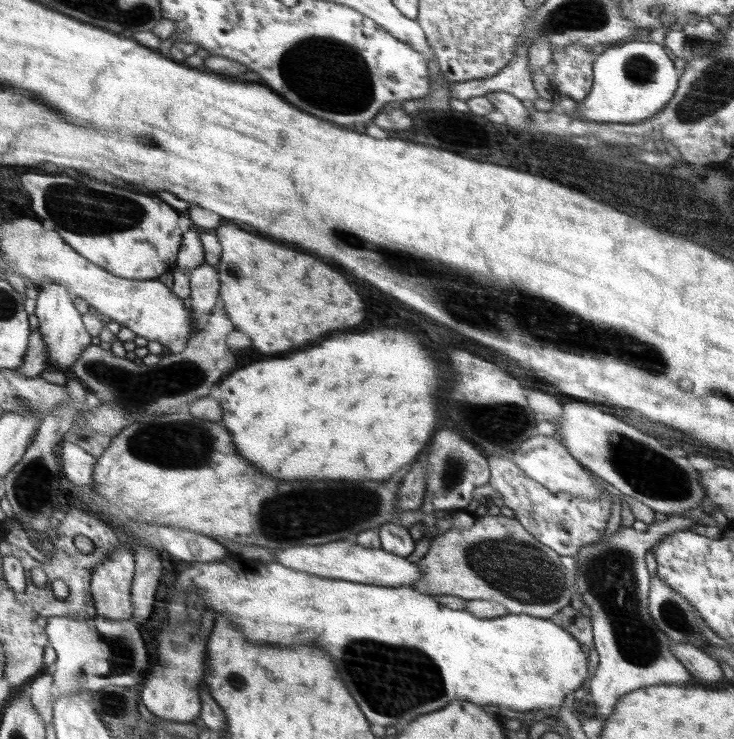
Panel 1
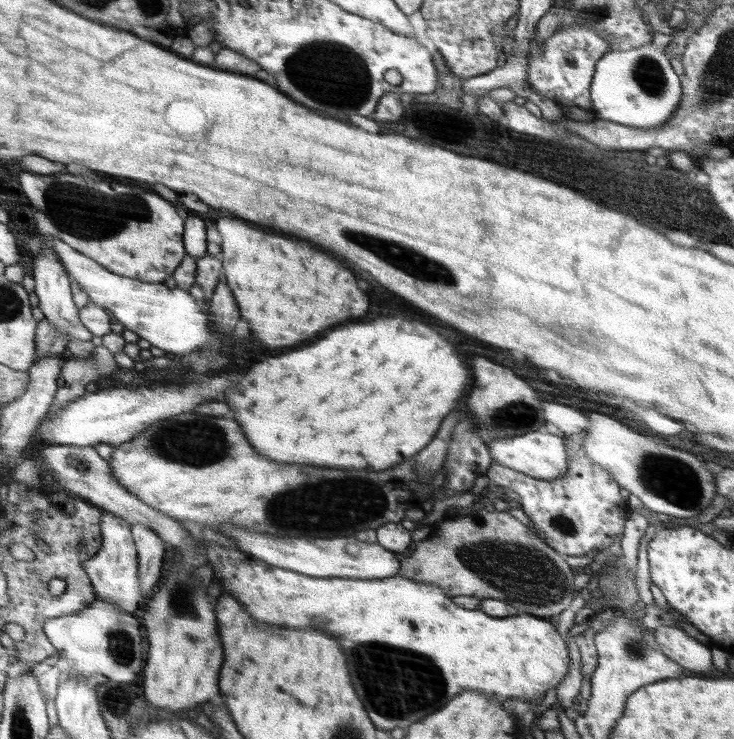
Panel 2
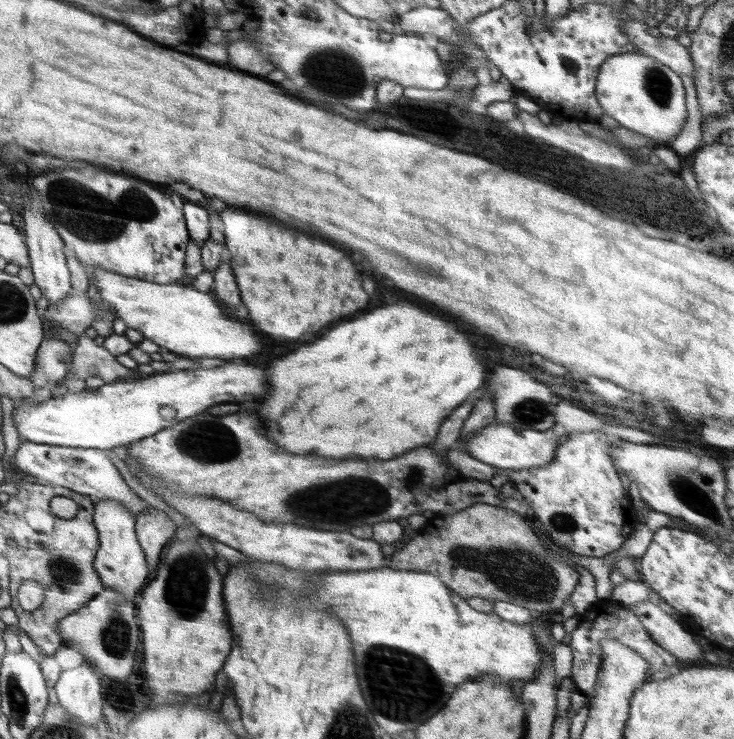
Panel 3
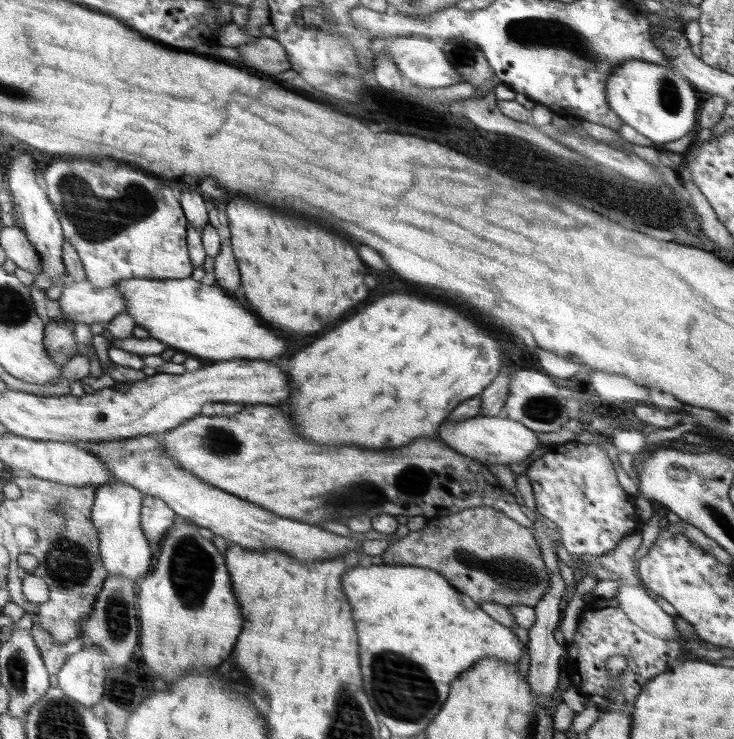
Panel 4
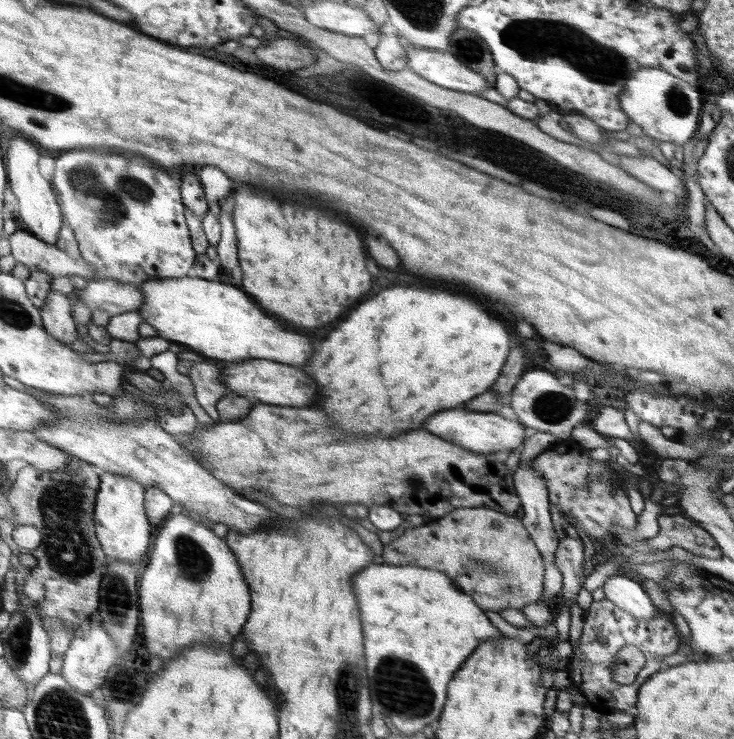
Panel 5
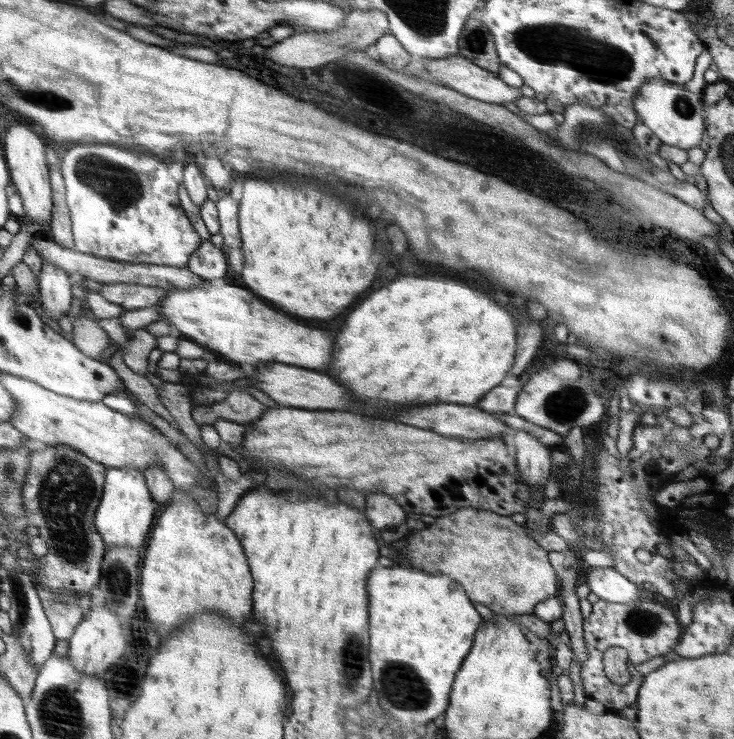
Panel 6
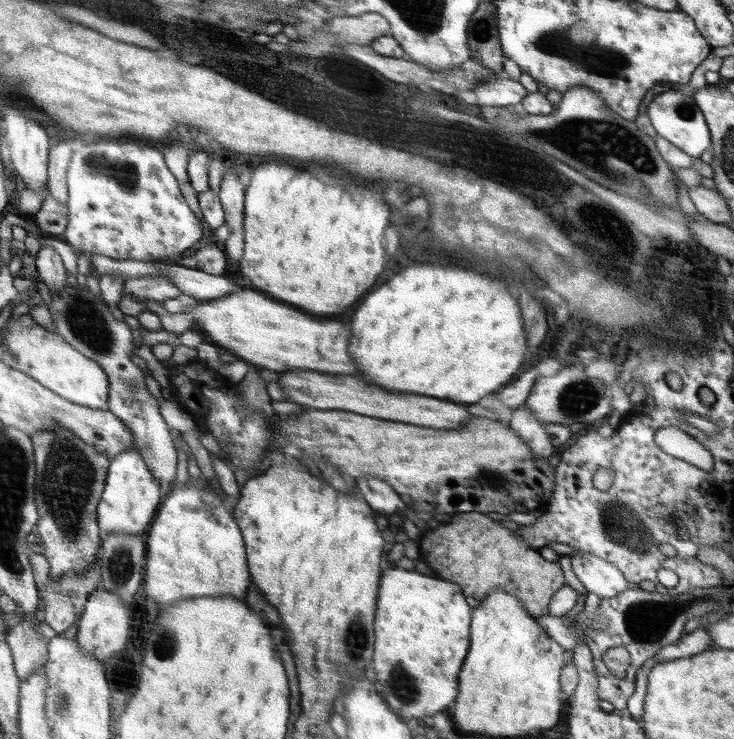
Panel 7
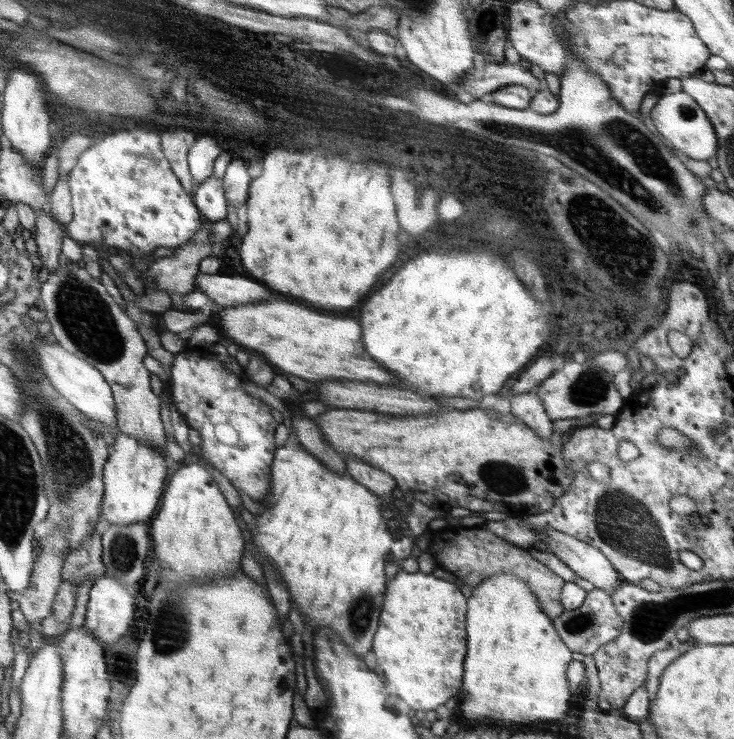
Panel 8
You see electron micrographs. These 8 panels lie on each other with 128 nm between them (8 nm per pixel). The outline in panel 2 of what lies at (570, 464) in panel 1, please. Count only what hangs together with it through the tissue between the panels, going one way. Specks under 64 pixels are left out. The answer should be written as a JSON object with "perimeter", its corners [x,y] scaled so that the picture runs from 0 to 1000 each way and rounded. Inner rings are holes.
{"perimeter":[[[729,582],[711,590],[670,595],[668,597],[668,613],[672,614],[673,625],[689,629],[706,639],[717,640],[719,644],[733,647],[736,651],[764,647],[775,633],[772,629],[775,618],[770,609],[767,593],[747,586],[745,582]]]}

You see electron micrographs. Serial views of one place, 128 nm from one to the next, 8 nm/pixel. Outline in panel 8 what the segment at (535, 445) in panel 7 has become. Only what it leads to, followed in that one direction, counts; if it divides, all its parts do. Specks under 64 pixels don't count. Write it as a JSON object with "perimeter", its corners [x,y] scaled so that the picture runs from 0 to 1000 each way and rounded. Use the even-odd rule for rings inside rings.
{"perimeter":[[[728,528],[700,533],[696,543],[696,555],[719,574],[732,590],[748,595],[752,590],[753,568],[744,560],[741,548]]]}

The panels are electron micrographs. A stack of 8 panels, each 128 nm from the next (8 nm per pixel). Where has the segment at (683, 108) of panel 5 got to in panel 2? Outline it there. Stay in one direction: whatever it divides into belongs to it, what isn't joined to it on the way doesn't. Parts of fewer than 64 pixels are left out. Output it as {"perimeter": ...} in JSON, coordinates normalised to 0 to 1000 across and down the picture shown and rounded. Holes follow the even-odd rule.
{"perimeter":[[[894,42],[890,58],[824,73],[813,85],[807,111],[805,150],[812,160],[866,173],[894,173],[916,160],[932,127],[924,100],[906,74],[906,65],[916,53],[916,46]]]}

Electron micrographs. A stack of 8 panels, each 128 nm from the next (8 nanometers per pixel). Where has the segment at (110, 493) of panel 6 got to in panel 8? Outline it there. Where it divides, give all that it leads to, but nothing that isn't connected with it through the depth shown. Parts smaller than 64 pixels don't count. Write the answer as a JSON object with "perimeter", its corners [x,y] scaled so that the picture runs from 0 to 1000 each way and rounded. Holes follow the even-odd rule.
{"perimeter":[[[168,586],[158,587],[154,612],[143,631],[143,675],[139,677],[138,697],[150,709],[185,709],[207,698],[215,677],[223,666],[223,647],[229,633],[223,625],[226,612],[206,606]]]}

